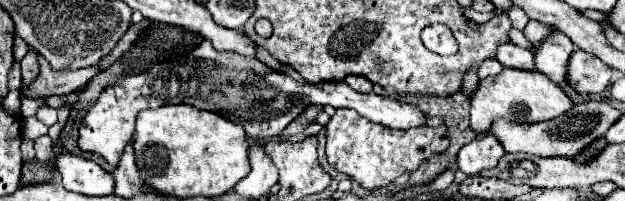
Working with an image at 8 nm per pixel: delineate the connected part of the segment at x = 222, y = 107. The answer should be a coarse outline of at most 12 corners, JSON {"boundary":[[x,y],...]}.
{"boundary":[[203,42],[107,86],[79,148],[117,166],[137,112],[189,104],[279,136],[307,106],[397,130],[411,104],[345,82],[297,84]]}

